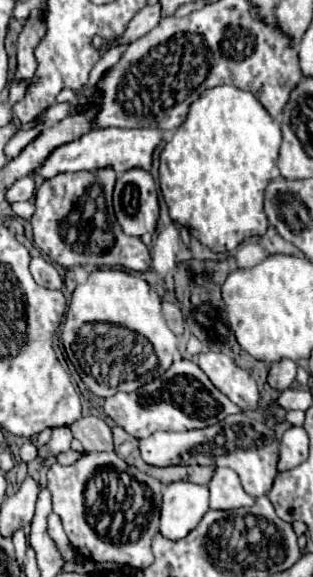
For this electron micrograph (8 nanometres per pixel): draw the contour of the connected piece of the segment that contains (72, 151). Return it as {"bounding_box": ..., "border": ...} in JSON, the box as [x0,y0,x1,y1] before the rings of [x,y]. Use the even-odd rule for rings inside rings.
{"bounding_box":[33,127,161,179],"border":[[[115,127],[91,129],[89,133],[53,149],[51,155],[33,171],[33,177],[49,179],[61,171],[81,171],[81,169],[101,169],[101,167],[113,167],[117,175],[123,175],[133,167],[149,171],[151,155],[153,149],[159,145],[159,141],[161,141],[161,131],[157,129],[115,129]]]}

